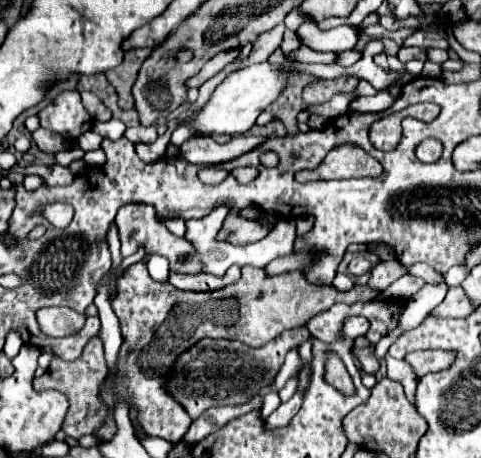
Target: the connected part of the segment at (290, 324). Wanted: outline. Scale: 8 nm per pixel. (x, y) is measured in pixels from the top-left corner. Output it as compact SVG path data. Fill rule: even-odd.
M132 264L118 280L118 294L112 300L112 308L120 320L124 336L118 356L118 394L124 400L130 396L136 402L140 408L140 424L146 434L168 442L180 442L192 420L164 390L166 380L162 376L162 362L174 362L174 356L204 336L232 338L248 346L262 346L280 336L284 330L306 326L312 316L336 302L367 302L379 293L368 285L358 284L348 292L340 292L332 284L310 282L302 270L268 276L264 268L256 266L242 266L242 278L222 290L184 292L172 284L154 282L146 264Z

